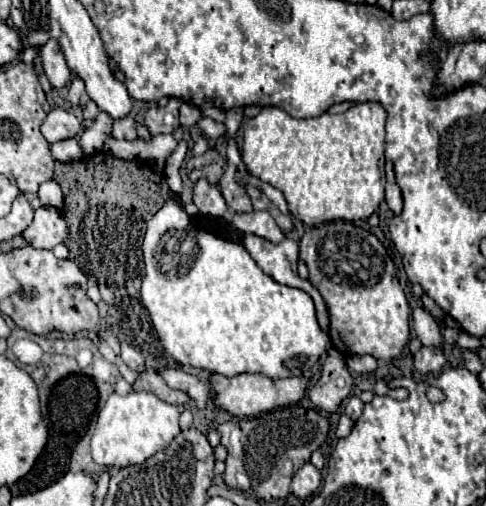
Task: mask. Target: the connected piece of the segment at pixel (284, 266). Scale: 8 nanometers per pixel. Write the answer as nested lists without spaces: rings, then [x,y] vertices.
[[[245,234],[243,246],[253,256],[257,266],[267,276],[271,276],[275,282],[302,289],[311,296],[316,308],[317,322],[319,322],[321,330],[327,332],[329,330],[329,314],[327,314],[321,294],[311,286],[309,280],[301,280],[297,276],[297,256],[299,256],[297,242],[293,242],[291,238],[285,238],[283,242],[273,244],[255,234]]]

